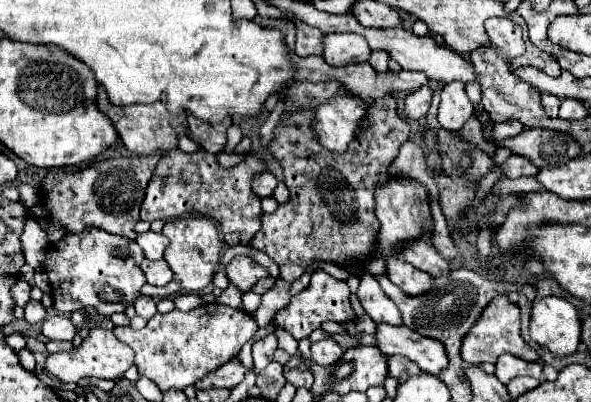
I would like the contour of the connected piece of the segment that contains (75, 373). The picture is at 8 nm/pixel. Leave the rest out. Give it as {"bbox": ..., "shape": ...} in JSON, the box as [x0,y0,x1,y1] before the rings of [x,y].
{"bbox":[47,329,133,383],"shape":[[[91,329],[89,337],[81,343],[81,347],[75,347],[73,351],[61,351],[47,357],[47,371],[57,377],[63,383],[77,383],[83,377],[97,377],[97,379],[113,379],[117,381],[123,377],[123,373],[133,365],[133,349],[129,345],[121,343],[113,331],[107,329]]]}

